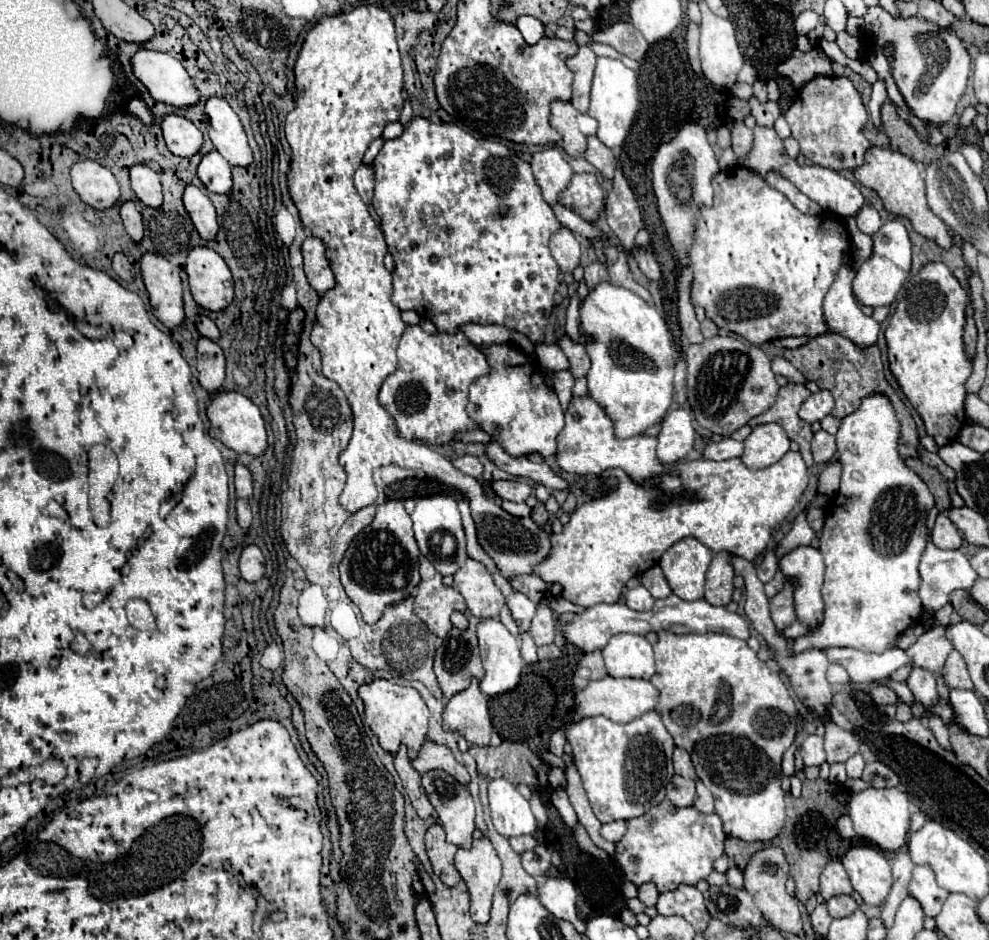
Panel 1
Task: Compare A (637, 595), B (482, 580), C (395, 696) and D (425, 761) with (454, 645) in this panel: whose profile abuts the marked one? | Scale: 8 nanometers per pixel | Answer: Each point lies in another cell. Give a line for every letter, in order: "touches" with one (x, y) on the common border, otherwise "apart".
A: apart
B: touches (474, 615)
C: apart
D: apart

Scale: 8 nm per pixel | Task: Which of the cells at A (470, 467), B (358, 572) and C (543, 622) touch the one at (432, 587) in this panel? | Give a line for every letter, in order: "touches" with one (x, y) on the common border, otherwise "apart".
A: apart
B: touches (419, 575)
C: apart

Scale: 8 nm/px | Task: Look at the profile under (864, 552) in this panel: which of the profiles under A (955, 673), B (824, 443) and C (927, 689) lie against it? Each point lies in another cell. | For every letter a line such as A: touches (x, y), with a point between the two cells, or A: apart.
A: apart
B: touches (836, 445)
C: apart

